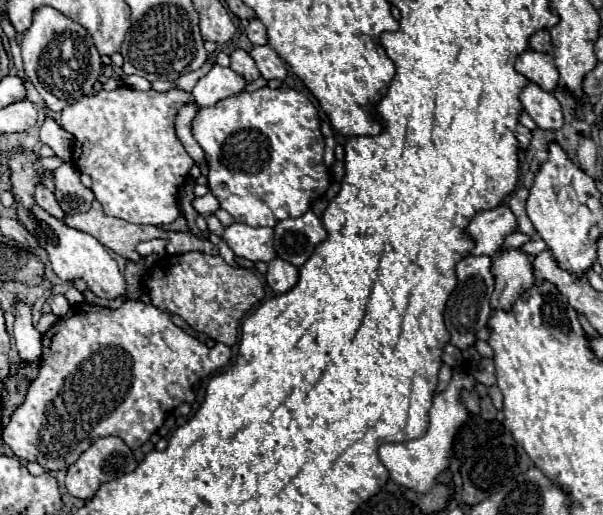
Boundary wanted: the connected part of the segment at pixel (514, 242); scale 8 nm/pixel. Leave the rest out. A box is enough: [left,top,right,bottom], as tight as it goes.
[504,232,532,248]

